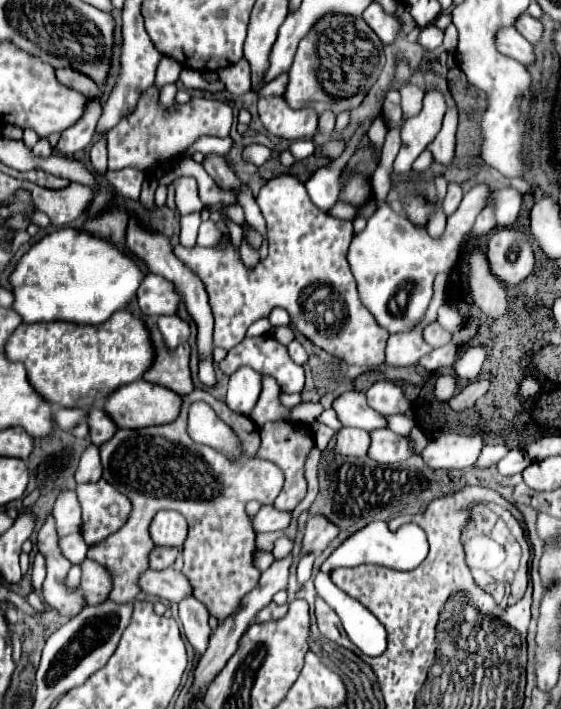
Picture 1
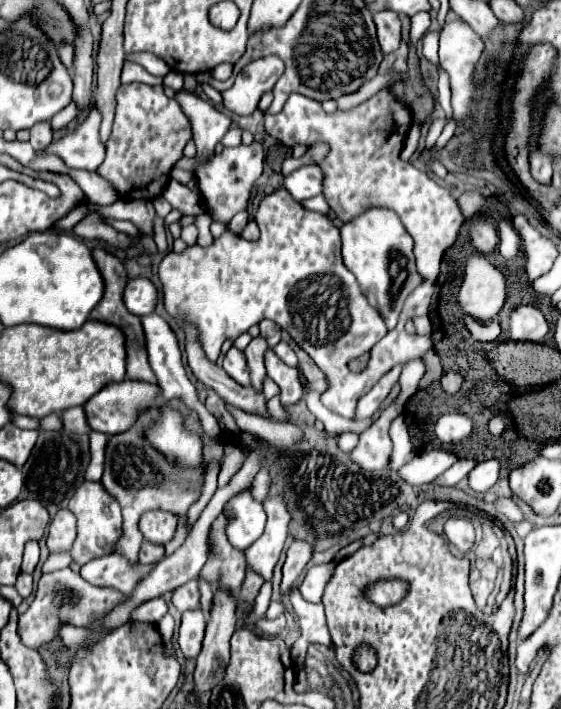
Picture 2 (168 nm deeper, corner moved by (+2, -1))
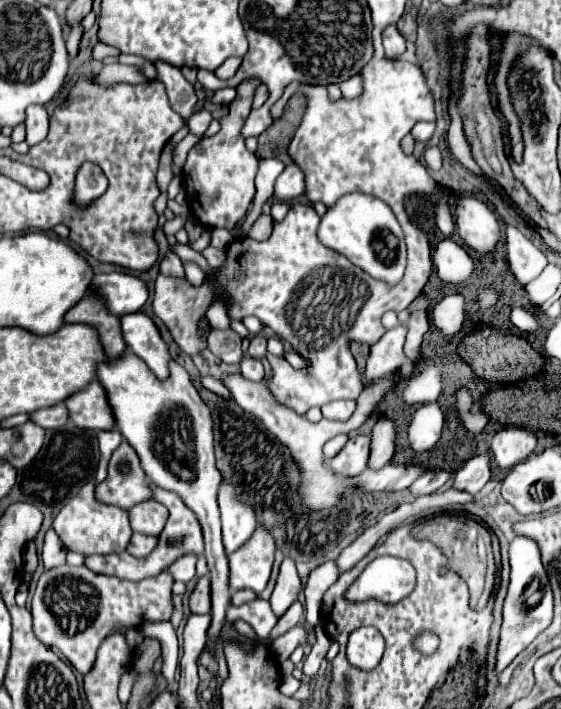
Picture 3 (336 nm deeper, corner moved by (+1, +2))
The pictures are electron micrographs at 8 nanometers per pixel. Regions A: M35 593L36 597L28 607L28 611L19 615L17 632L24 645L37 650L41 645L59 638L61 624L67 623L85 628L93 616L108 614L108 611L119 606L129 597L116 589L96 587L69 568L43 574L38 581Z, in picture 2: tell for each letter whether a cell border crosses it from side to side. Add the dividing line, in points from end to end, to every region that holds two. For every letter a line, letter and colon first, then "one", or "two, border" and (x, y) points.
A: one

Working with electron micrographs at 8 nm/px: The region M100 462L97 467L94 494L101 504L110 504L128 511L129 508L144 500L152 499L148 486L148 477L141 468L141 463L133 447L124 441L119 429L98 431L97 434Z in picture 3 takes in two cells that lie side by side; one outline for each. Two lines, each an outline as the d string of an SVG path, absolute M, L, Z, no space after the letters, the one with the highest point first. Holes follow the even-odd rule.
M116 428L106 431L98 431L97 438L100 450L100 462L97 467L95 482L99 483L107 479L110 456L124 441L124 438L123 435L121 435L121 432L119 432L119 429Z
M123 441L110 456L105 481L94 483L94 494L101 504L110 504L128 511L144 500L152 499L148 477L133 447Z

